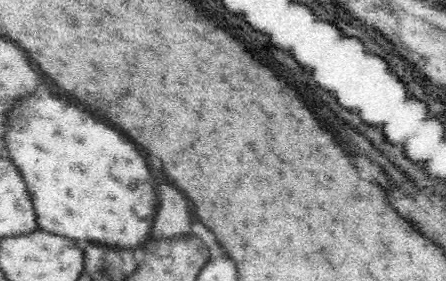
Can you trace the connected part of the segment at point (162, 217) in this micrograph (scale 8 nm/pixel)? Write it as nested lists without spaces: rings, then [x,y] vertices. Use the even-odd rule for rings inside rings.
[[[158,184],[158,210],[149,236],[163,241],[178,235],[194,236],[190,230],[188,200],[170,184]]]

